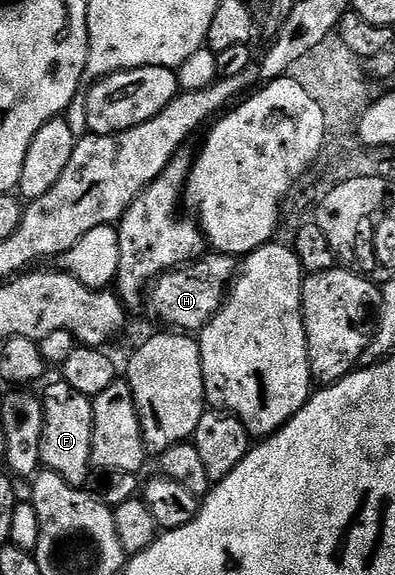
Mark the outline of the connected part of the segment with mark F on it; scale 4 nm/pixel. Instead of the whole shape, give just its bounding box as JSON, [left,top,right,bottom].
[39,378,94,488]

